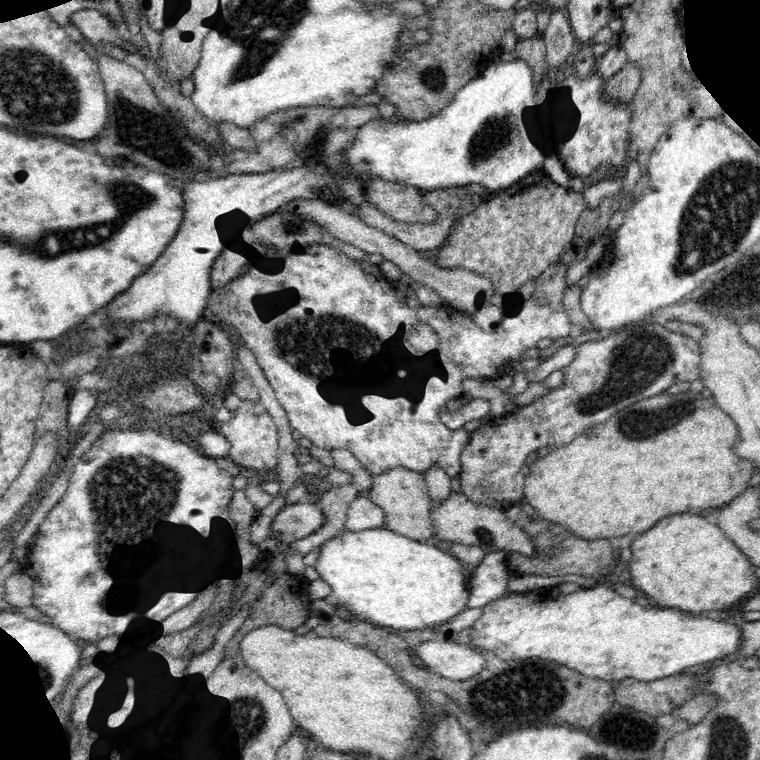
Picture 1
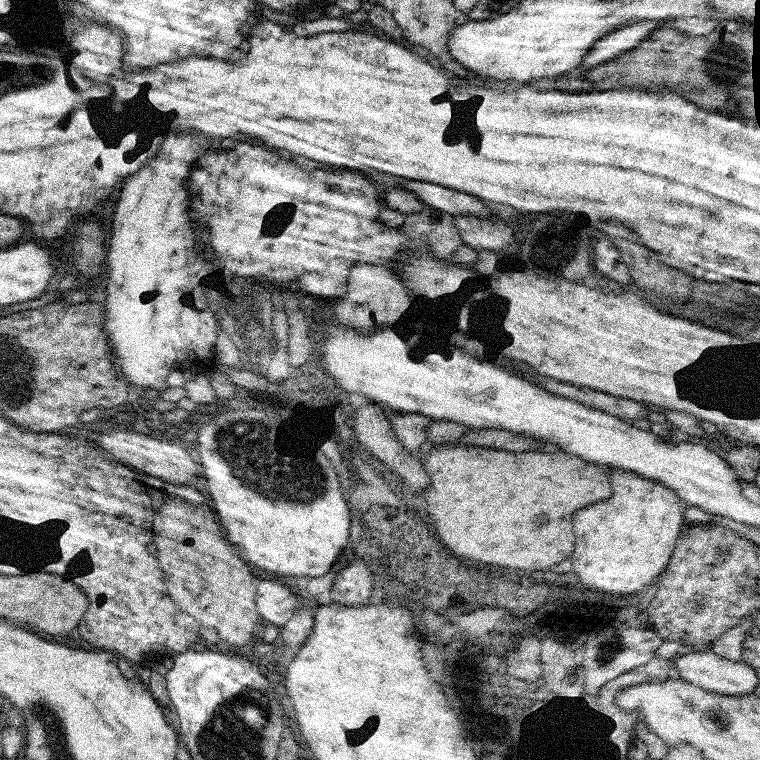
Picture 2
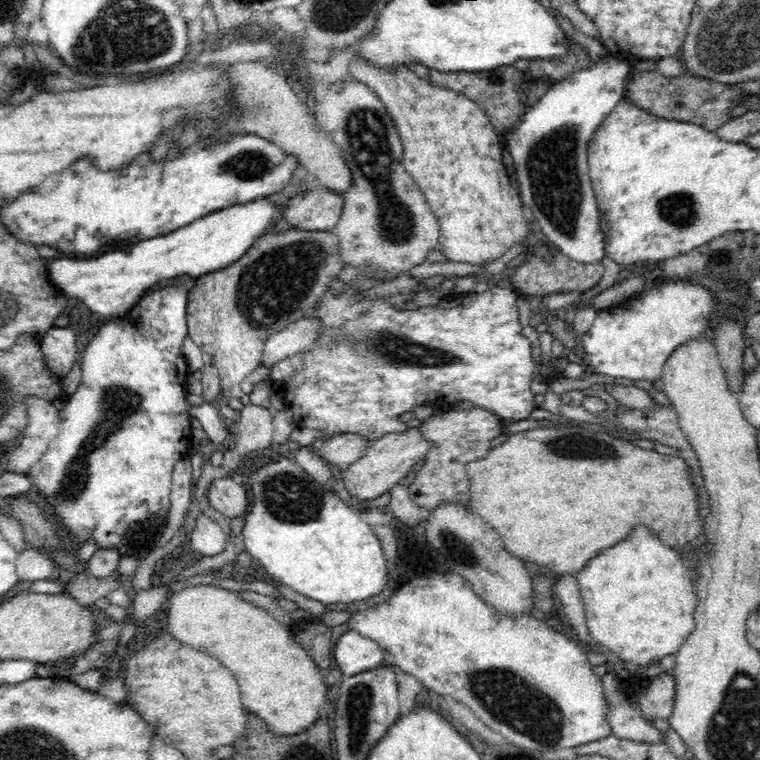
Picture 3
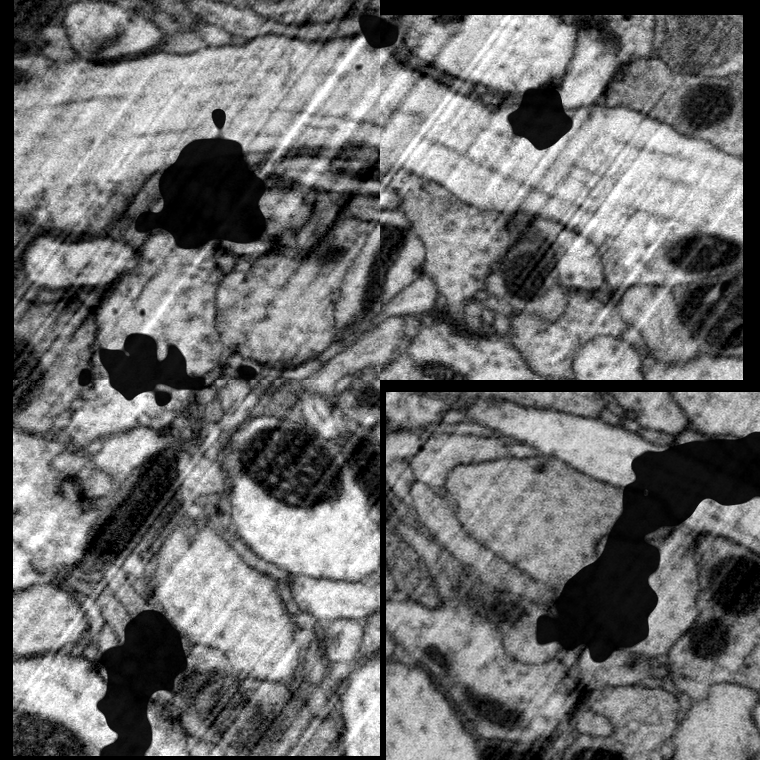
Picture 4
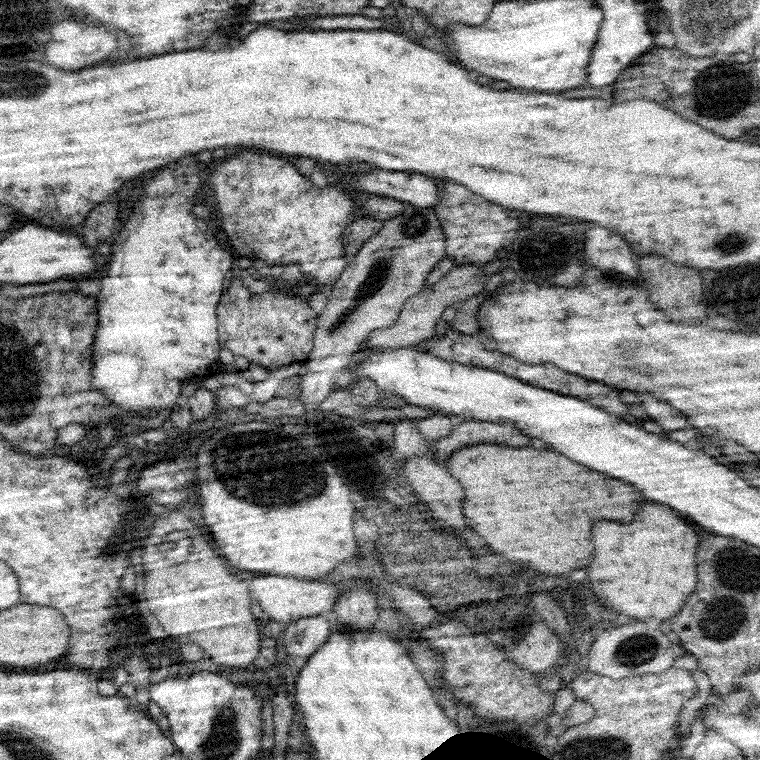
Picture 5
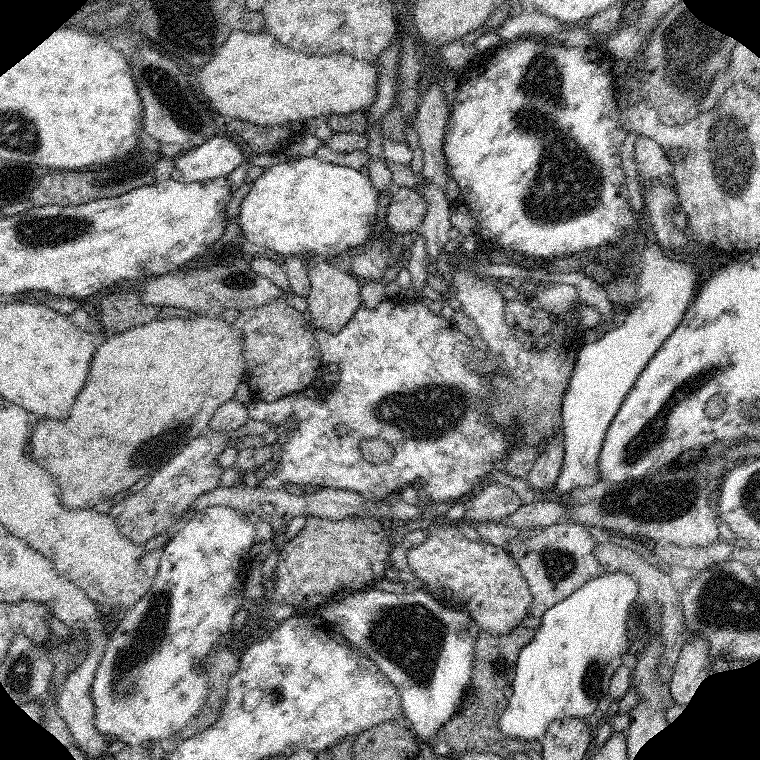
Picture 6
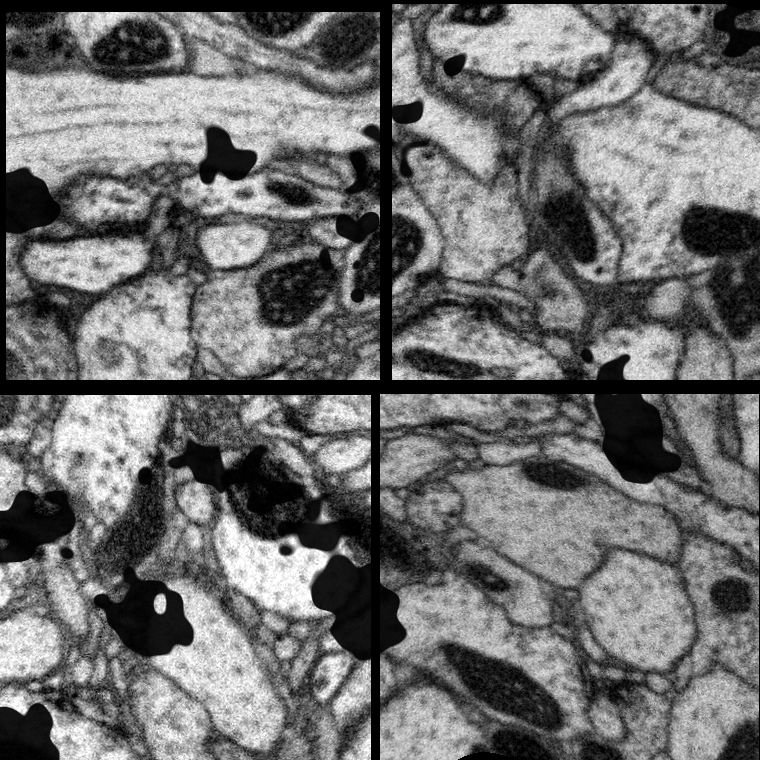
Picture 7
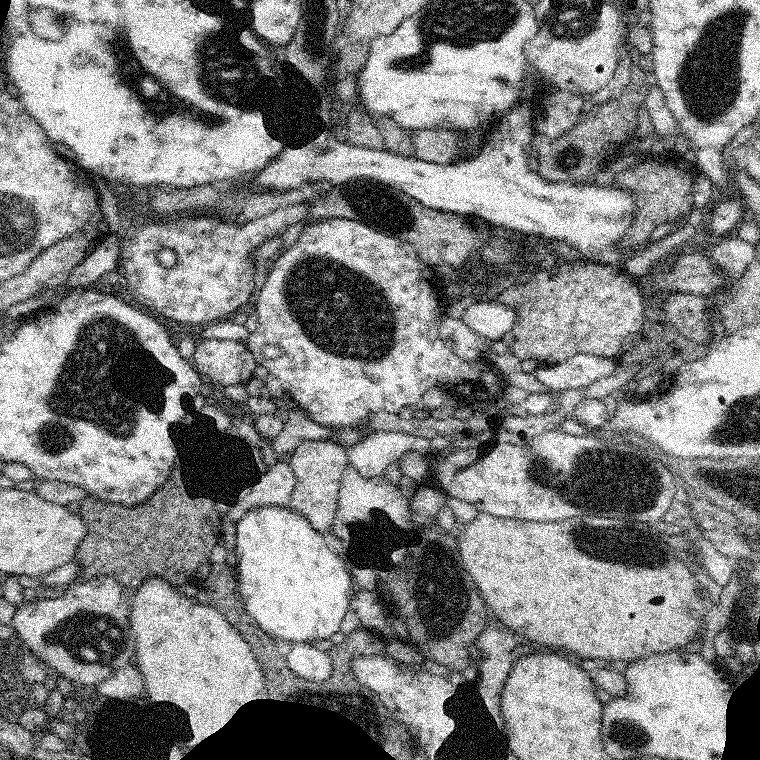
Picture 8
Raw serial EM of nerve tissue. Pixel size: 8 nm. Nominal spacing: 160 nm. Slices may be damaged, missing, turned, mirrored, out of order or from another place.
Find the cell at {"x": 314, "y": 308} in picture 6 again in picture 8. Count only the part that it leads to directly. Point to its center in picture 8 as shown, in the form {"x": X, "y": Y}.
{"x": 319, "y": 465}

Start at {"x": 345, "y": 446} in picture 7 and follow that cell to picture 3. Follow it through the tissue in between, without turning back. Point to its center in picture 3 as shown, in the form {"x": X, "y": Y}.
{"x": 346, "y": 449}

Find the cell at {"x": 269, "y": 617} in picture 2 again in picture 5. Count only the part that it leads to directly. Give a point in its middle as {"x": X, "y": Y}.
{"x": 286, "y": 599}

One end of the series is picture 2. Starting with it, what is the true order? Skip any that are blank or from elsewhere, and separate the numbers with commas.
2, 5, 4, 7, 3, 6, 1, 8

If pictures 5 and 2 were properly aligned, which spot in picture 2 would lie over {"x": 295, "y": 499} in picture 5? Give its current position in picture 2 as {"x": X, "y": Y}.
{"x": 308, "y": 508}

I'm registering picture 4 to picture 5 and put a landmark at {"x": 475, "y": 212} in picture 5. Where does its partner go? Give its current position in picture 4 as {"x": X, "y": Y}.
{"x": 463, "y": 224}

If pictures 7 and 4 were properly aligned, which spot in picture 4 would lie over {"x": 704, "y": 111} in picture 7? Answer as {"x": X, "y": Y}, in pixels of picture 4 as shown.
{"x": 657, "y": 128}

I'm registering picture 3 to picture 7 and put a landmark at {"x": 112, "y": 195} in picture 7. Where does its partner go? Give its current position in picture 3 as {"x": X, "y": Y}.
{"x": 110, "y": 203}

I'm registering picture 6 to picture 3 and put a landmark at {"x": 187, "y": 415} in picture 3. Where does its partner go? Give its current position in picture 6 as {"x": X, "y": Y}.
{"x": 499, "y": 243}

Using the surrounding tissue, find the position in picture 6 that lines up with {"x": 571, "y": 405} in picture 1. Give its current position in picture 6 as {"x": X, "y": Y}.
{"x": 219, "y": 433}

